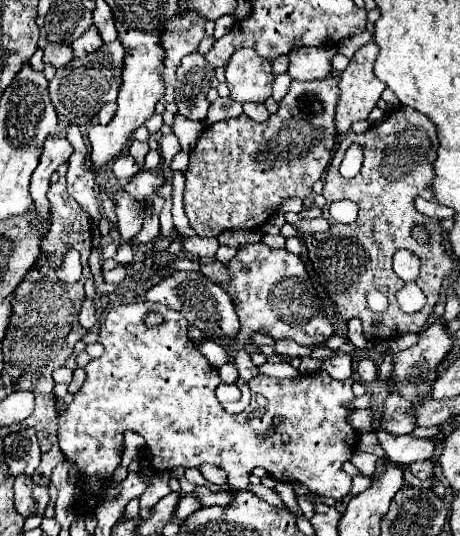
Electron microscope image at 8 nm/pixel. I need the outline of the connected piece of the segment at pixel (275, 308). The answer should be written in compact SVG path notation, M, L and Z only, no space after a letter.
M264 243L246 245L226 263L230 281L226 293L234 301L236 315L240 319L240 333L226 345L234 351L246 349L254 333L270 335L272 339L294 339L300 345L320 347L334 333L330 317L324 315L322 303L310 289L306 267L298 255L286 249L270 249Z

